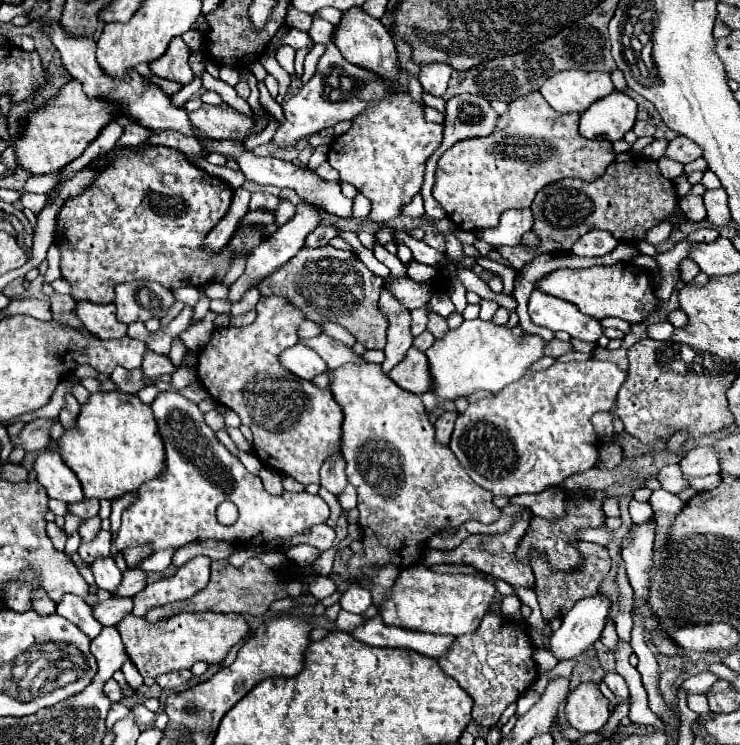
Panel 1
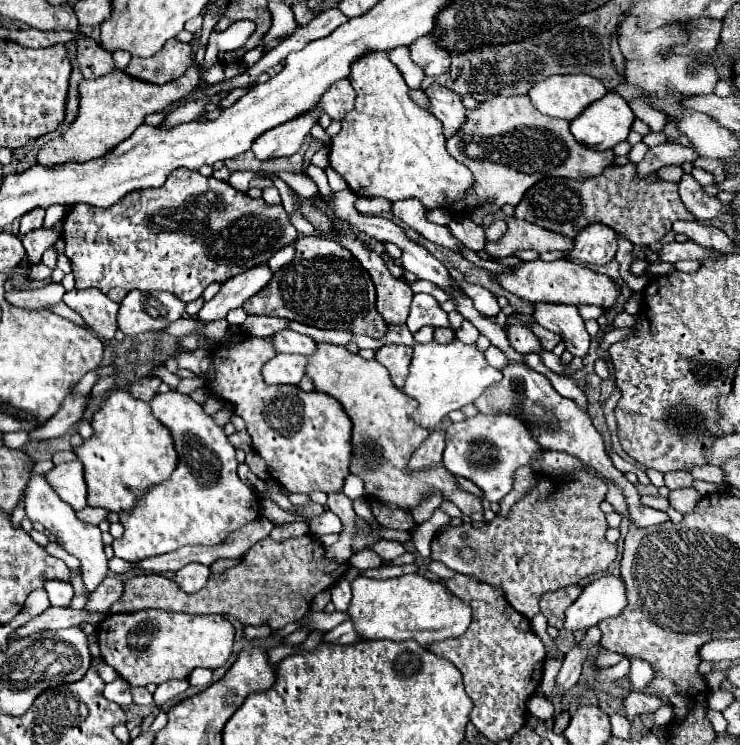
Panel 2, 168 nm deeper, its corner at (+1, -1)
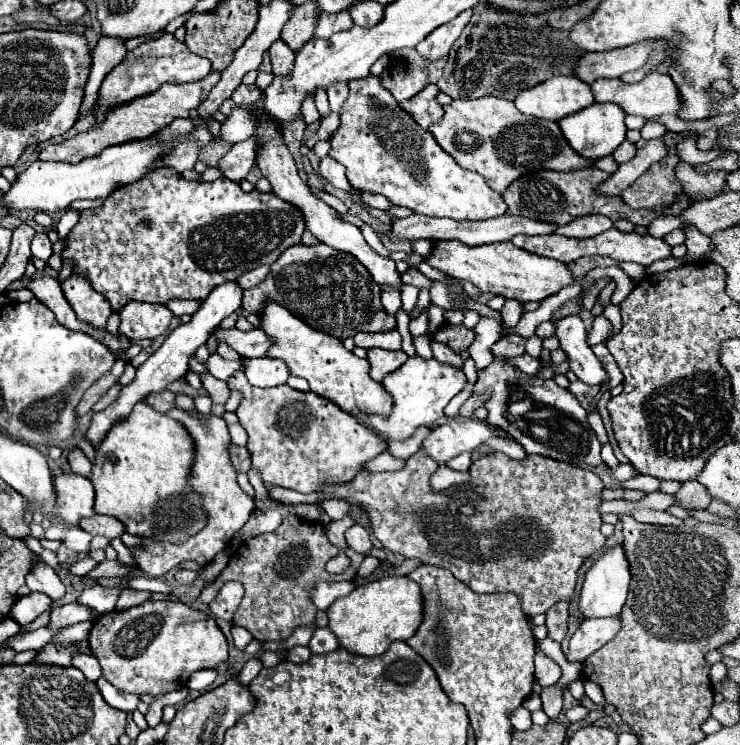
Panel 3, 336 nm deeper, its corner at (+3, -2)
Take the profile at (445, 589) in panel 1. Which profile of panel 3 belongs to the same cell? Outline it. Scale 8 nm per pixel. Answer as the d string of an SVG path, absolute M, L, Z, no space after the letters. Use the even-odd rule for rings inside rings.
M386 576L364 586L356 586L346 598L338 598L326 610L328 626L340 646L358 656L380 656L394 640L408 640L424 620L424 594L416 582L406 576Z

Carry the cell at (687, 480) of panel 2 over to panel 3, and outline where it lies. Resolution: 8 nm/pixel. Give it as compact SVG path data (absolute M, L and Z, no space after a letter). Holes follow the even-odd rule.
M638 476L628 482L622 482L622 486L628 490L644 490L644 492L654 492L660 488L660 484L662 484L662 480L654 478L654 476Z

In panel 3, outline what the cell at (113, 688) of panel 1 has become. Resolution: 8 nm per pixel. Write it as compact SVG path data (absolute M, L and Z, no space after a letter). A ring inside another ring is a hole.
M100 678L96 684L98 684L104 700L106 700L110 706L114 706L114 708L118 708L118 710L124 710L124 712L134 712L134 710L136 710L138 702L140 702L140 696L122 692L122 690L118 690L116 686L112 686L112 684L110 684L108 680L104 680L104 678Z

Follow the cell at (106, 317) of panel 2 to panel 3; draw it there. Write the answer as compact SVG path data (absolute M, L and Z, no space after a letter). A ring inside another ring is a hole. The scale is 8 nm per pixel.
M72 274L68 280L62 282L62 290L78 320L98 330L106 328L106 322L112 316L112 306L110 302L106 302L106 298L102 298L102 294L98 294L90 286L90 282Z

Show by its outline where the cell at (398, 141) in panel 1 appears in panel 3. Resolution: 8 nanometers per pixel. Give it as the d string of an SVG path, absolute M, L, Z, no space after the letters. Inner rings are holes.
M366 76L364 80L348 82L350 96L344 110L340 110L340 128L330 138L330 158L346 166L346 176L352 188L386 196L396 206L406 206L424 216L446 216L454 220L484 220L502 216L506 204L500 194L492 192L486 180L470 170L460 168L450 154L446 154L428 130L422 130L418 122L406 110L400 108L396 98L382 86L380 76Z

